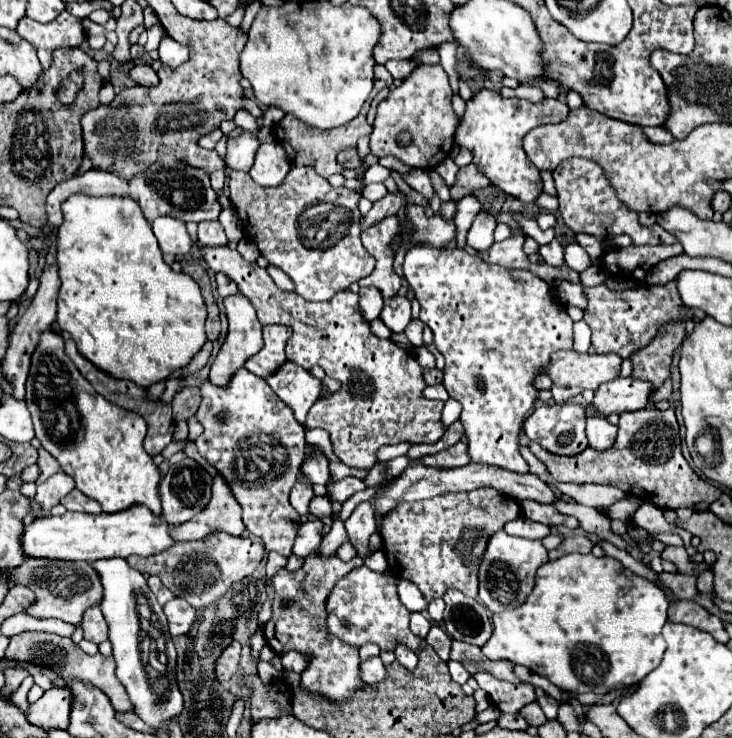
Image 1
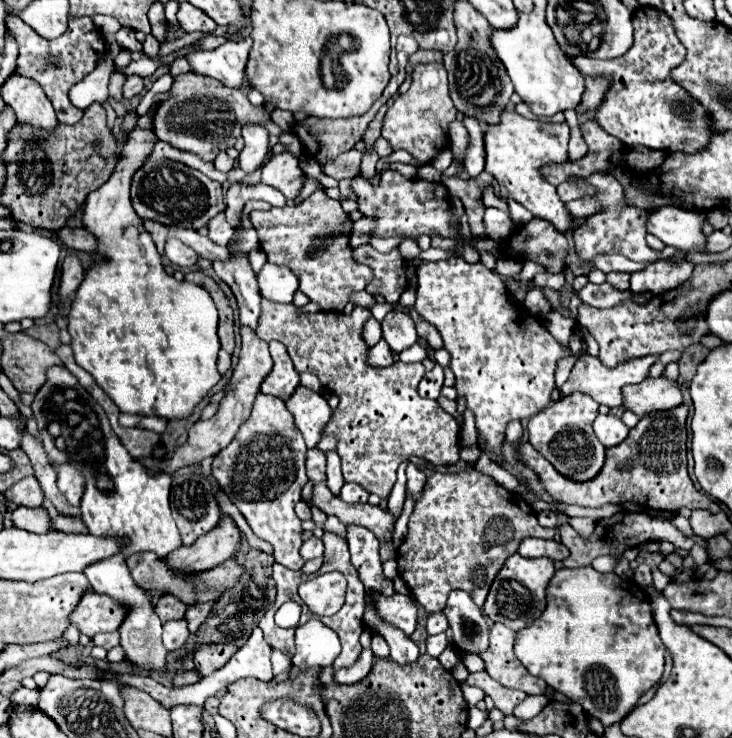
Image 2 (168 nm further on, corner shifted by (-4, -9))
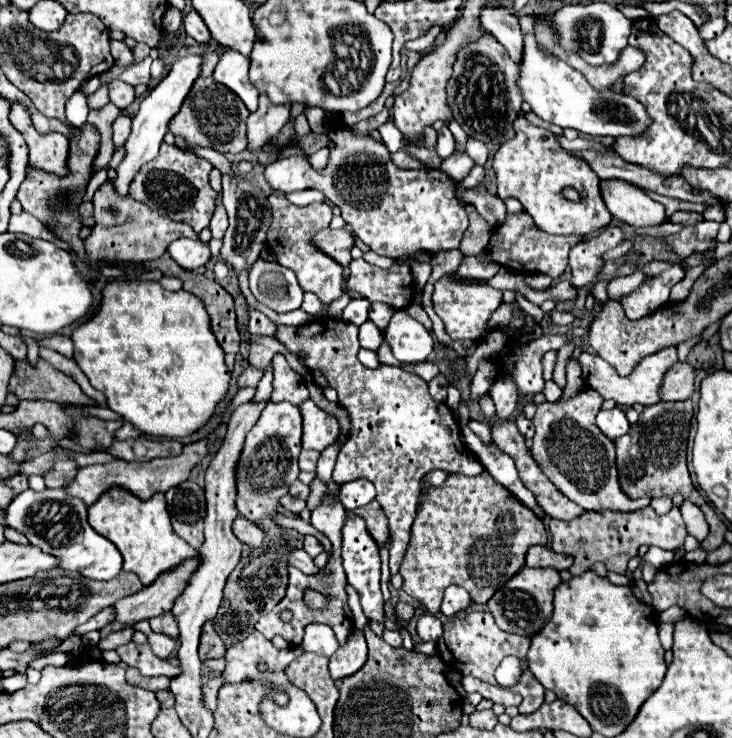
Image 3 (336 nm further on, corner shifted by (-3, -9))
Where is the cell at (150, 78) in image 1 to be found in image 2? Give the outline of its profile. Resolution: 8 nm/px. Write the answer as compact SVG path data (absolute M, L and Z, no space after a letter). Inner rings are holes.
M126 76L126 82L122 86L122 92L124 92L124 100L130 100L132 96L140 94L144 88L144 80L140 76Z

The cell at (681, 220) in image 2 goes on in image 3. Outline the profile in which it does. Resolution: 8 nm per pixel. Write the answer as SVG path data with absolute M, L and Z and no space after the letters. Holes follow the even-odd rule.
M601 180L601 194L613 218L623 224L633 228L653 228L667 222L665 206L633 184L623 180Z

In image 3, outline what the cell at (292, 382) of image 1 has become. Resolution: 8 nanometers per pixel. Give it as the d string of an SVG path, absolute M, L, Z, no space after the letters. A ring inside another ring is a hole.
M313 400L299 404L303 416L303 448L305 450L323 450L339 434L339 422L329 412L323 412Z

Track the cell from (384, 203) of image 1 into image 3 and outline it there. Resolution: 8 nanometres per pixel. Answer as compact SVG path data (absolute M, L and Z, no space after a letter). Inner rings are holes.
M347 226L337 228L337 230L333 230L333 228L321 230L315 234L313 240L325 254L335 258L339 264L343 264L343 266L349 264L351 248L353 248L355 240L353 240L353 232Z

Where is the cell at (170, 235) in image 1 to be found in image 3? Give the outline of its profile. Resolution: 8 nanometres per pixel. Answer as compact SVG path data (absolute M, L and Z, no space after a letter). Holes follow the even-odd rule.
M179 238L175 240L167 252L171 254L171 258L185 270L197 270L201 266L205 266L211 258L209 246L203 242L195 242L189 238Z

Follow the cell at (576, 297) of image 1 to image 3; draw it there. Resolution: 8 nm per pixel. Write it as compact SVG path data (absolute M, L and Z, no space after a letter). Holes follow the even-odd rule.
M551 350L543 356L543 376L545 380L551 380L553 378L553 368L557 364L557 350Z

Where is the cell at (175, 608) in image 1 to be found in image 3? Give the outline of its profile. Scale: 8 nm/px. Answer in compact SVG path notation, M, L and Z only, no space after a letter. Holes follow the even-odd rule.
M151 632L151 634L149 634L149 646L151 646L151 650L153 650L155 656L167 658L167 656L175 650L177 638L171 638L171 636L163 636L163 634Z

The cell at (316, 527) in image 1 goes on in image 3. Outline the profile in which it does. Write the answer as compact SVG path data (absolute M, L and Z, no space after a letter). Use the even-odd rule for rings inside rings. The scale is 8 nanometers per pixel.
M305 536L303 550L305 550L309 556L313 556L313 558L315 558L319 552L323 552L323 544L321 544L315 536Z

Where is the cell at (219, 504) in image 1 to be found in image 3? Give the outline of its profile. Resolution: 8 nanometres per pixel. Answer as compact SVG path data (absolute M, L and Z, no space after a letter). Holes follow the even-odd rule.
M199 554L191 560L183 560L183 564L173 568L173 572L163 572L159 580L139 590L137 594L117 600L113 604L113 622L119 622L121 626L133 626L139 620L153 618L171 610L175 598L183 594L183 588L187 586L187 580L191 580L191 572L195 568L199 568Z

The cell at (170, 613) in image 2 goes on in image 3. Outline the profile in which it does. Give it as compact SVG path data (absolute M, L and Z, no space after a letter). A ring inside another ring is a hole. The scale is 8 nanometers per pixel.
M163 612L161 616L155 616L149 620L153 632L163 632L167 636L177 636L177 624L175 624L175 616L171 616L171 612Z

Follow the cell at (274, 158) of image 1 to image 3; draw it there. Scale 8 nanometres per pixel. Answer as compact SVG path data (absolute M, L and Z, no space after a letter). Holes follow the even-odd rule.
M347 126L331 128L329 136L337 146L331 148L329 162L321 174L311 168L307 158L299 158L299 156L279 158L265 168L265 180L269 182L269 186L275 190L281 190L285 194L291 194L297 190L307 190L307 188L321 190L327 196L327 200L331 200L335 206L339 206L343 220L353 228L355 236L361 238L373 252L377 252L381 256L395 258L395 256L403 256L403 254L415 254L417 250L427 250L427 252L435 254L437 250L459 248L461 236L467 230L469 222L467 222L465 208L459 204L459 200L455 196L455 182L447 174L443 174L437 168L401 170L391 162L391 154L387 152L387 148L383 148L383 144L375 136L371 136L371 134L357 136Z

